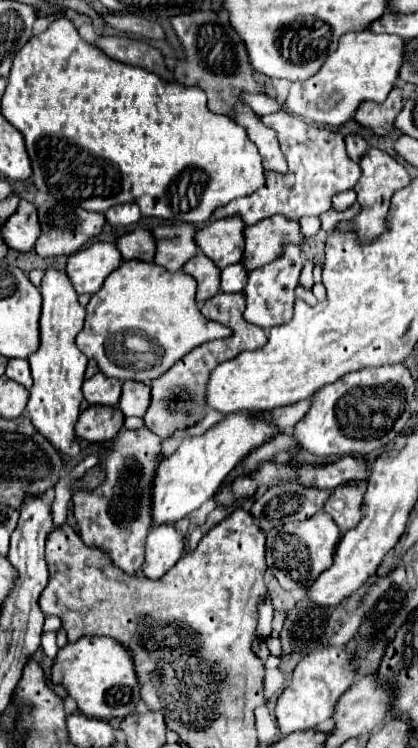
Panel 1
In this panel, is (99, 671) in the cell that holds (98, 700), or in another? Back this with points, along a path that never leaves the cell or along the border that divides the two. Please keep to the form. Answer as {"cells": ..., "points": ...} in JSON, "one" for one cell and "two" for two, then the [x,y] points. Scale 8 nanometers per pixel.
{"cells":"one","points":[[96,686]]}

